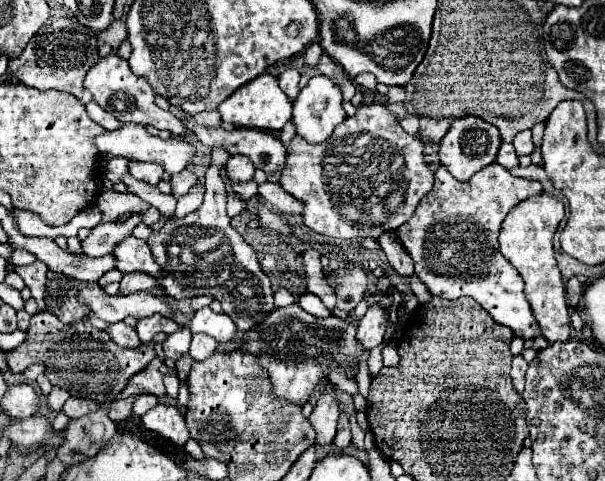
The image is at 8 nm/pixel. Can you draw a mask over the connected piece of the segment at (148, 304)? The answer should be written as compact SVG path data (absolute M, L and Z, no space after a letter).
M79 282L79 300L83 300L83 304L91 304L91 312L105 322L121 322L127 316L135 316L141 320L153 314L161 314L173 320L175 310L161 296L155 296L151 292L137 292L131 296L107 296L97 282Z

